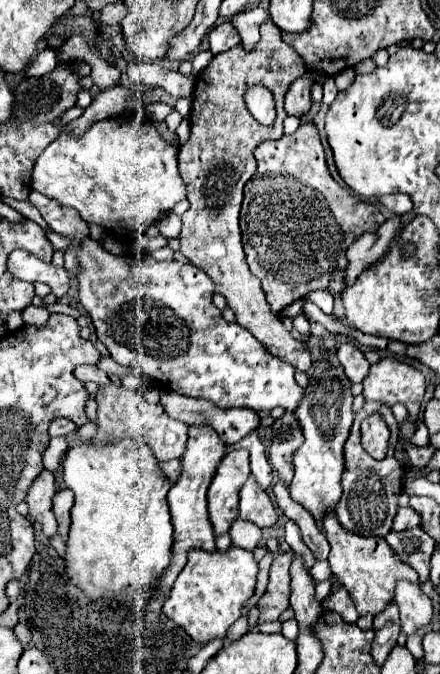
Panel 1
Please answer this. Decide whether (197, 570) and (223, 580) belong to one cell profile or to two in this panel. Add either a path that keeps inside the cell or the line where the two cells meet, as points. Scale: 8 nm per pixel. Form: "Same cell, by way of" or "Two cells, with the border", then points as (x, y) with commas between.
Same cell, by way of (198, 569)

